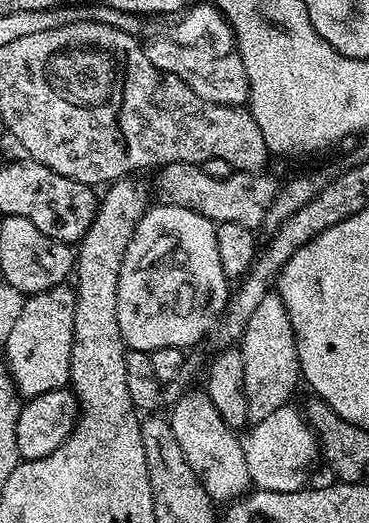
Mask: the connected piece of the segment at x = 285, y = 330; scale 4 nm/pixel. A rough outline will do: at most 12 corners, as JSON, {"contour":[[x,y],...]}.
{"contour":[[260,300],[240,343],[248,423],[300,386],[288,308]]}

